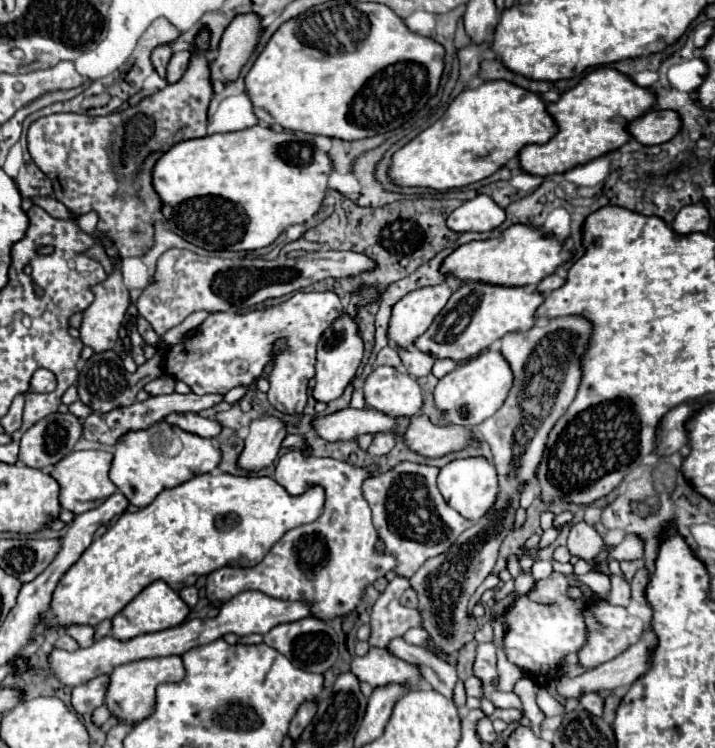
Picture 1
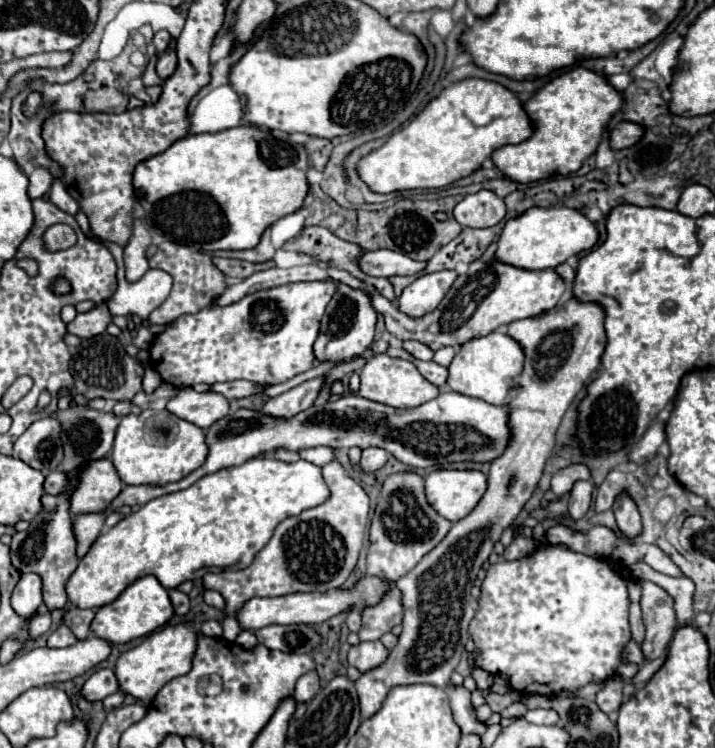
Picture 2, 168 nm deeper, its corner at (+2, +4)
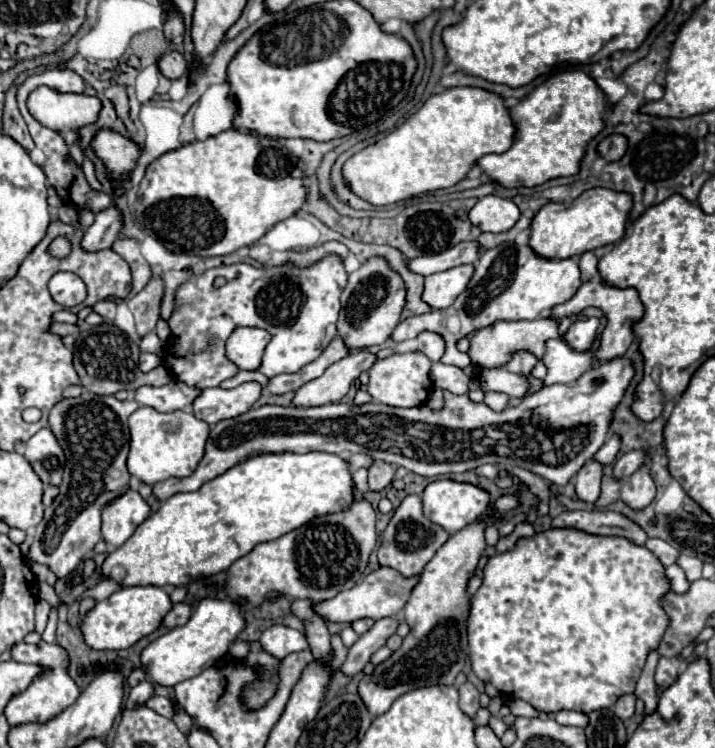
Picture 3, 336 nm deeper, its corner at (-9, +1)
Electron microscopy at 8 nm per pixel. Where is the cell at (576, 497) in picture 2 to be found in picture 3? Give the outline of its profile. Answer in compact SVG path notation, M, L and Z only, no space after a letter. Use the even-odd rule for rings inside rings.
M587 460L577 472L575 490L583 502L595 502L601 492L601 464L597 460Z

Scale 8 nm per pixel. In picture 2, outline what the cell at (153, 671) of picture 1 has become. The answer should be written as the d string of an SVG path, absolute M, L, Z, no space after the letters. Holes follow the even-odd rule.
M176 625L176 627L166 627L158 633L152 633L146 637L138 647L122 653L116 661L116 679L120 685L120 693L132 695L138 699L144 707L150 705L154 695L174 677L186 675L192 669L192 657L196 649L196 631L190 625Z

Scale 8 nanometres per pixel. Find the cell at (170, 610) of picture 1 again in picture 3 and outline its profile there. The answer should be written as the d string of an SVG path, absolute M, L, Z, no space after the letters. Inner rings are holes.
M129 586L121 588L119 592L111 594L107 600L101 600L95 604L93 610L89 610L81 618L81 632L85 638L85 644L93 650L123 650L133 646L143 636L151 634L159 628L159 620L171 610L169 594L159 586Z

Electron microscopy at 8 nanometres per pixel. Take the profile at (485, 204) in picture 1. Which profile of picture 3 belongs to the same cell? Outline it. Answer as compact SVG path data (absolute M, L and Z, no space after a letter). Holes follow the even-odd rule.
M499 196L481 198L469 212L469 220L483 232L507 232L519 220L519 208L513 200Z

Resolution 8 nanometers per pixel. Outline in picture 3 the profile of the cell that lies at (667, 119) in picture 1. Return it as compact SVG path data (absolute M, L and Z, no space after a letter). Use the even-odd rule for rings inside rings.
M605 136L599 146L597 146L597 152L601 158L605 158L607 162L617 162L621 160L623 152L627 150L627 140L623 140L623 136Z

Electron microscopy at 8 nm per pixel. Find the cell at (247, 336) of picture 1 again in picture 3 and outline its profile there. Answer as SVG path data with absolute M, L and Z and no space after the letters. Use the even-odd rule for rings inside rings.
M327 254L325 258L321 258L319 262L307 268L299 268L289 262L271 268L265 266L255 268L245 262L209 268L203 274L183 282L175 292L175 310L169 318L173 338L167 350L167 366L171 368L175 378L183 380L187 386L195 386L195 388L199 386L201 390L209 386L219 386L223 380L239 372L239 368L235 368L235 364L231 364L223 356L227 336L237 326L257 326L257 328L267 328L273 336L265 348L265 356L259 372L263 372L269 378L285 372L299 372L299 368L315 360L315 356L319 356L319 352L323 352L323 348L327 348L327 344L337 336L335 324L339 316L339 296L345 286L347 286L347 272L341 256L337 254ZM217 276L223 276L227 284L221 288L213 288L213 280Z

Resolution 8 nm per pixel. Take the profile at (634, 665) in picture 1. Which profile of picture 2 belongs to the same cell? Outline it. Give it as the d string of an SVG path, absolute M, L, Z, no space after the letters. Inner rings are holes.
M642 581L640 605L646 625L646 637L640 649L648 661L654 661L666 653L676 629L676 613L672 609L672 597L652 581Z

